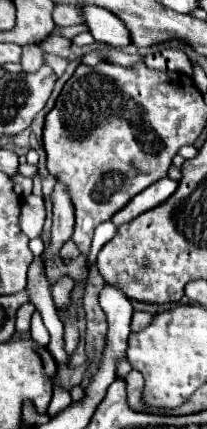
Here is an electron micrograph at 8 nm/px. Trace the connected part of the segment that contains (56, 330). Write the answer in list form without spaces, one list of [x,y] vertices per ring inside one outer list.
[[[40,257],[34,259],[34,263],[30,265],[28,271],[28,287],[32,293],[32,303],[38,307],[46,329],[50,331],[50,343],[48,343],[48,351],[54,355],[54,359],[60,363],[67,359],[64,350],[64,325],[58,317],[58,311],[54,307],[54,301],[50,297],[50,287],[48,287],[48,279],[44,273],[44,265],[40,261]]]

